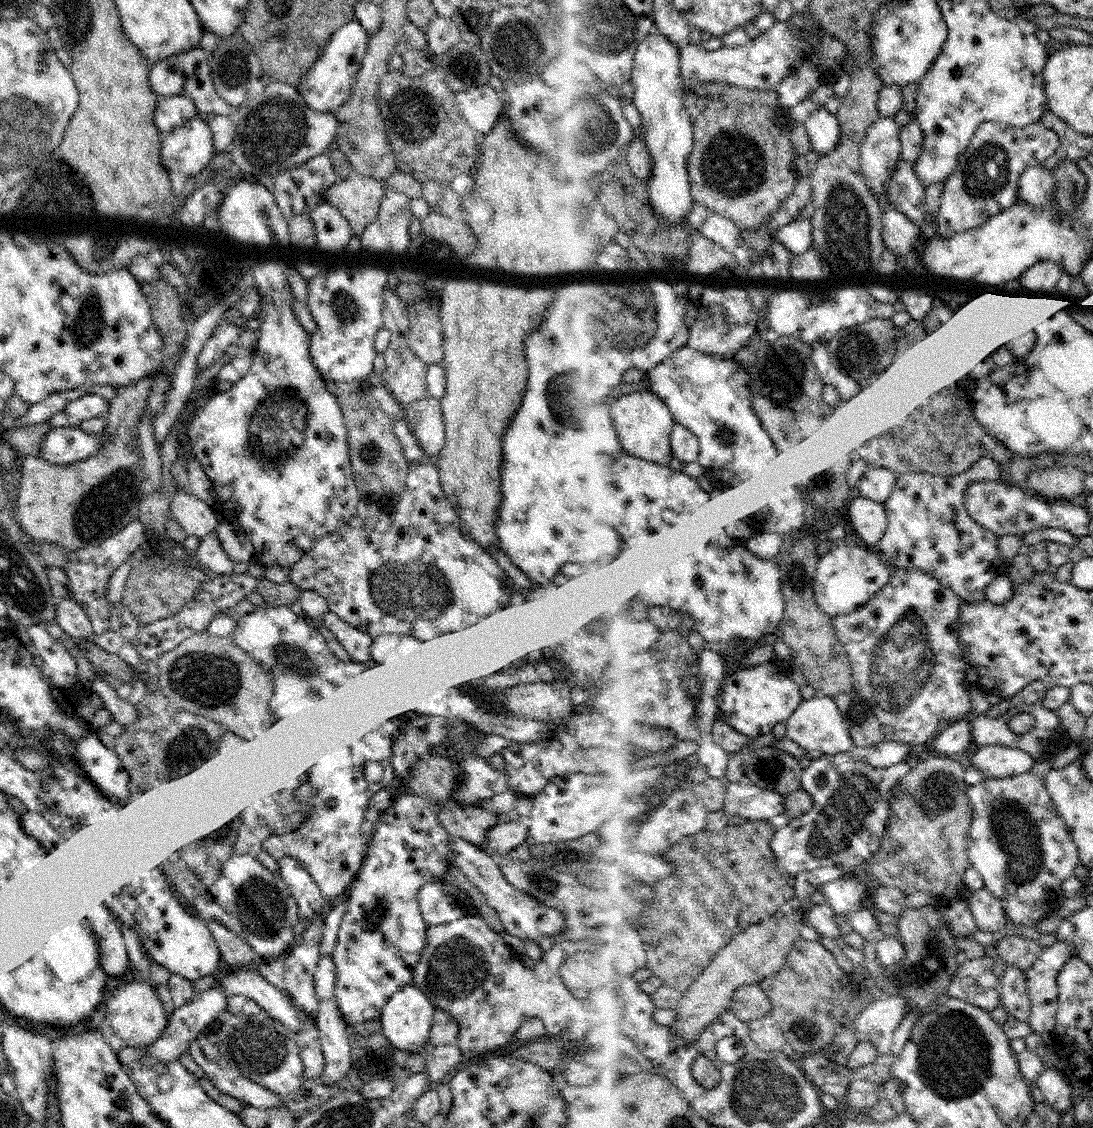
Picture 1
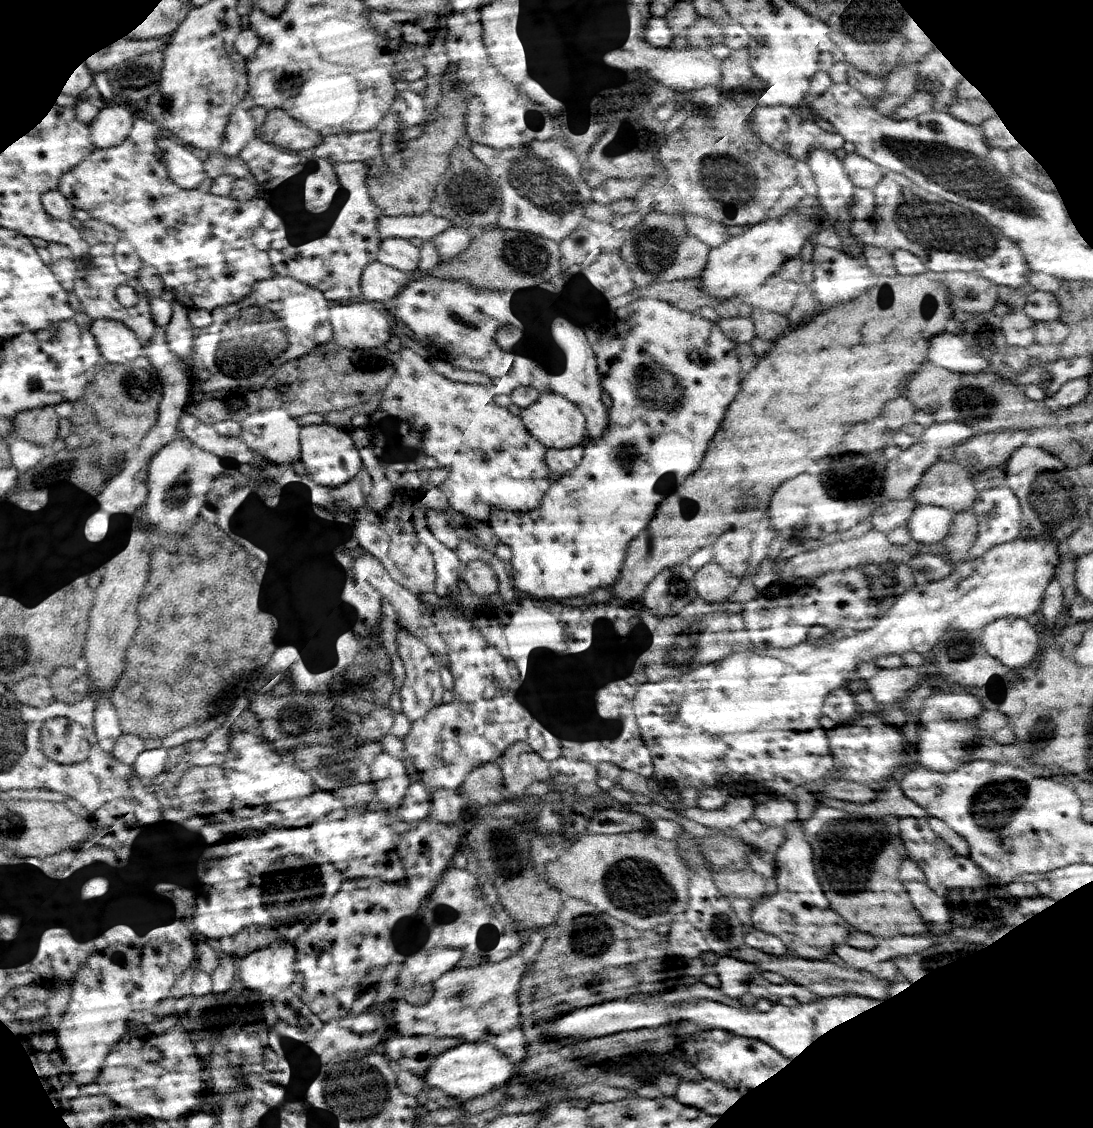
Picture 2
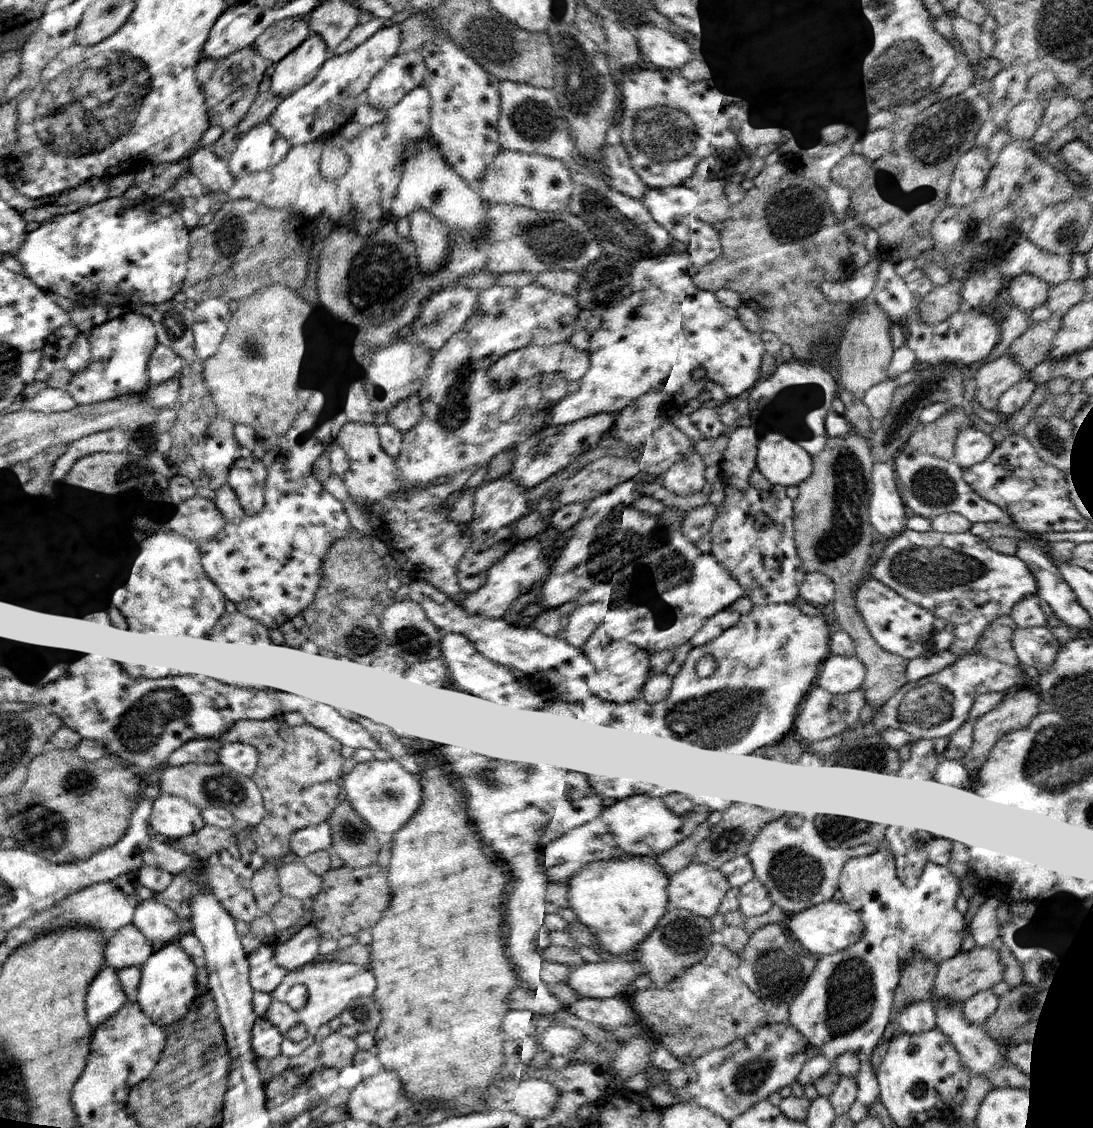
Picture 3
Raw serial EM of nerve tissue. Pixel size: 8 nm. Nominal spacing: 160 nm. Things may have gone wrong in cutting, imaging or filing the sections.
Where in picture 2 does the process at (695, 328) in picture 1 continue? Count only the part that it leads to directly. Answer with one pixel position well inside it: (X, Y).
(608, 276)

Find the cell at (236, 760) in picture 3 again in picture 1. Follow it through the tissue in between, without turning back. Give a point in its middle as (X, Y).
(348, 304)

